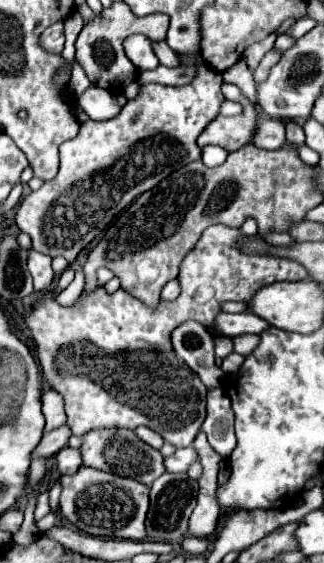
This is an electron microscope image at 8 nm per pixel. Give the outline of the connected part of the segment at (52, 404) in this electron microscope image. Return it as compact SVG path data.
M52 390L44 392L42 404L44 404L42 412L45 417L44 432L50 432L65 424L66 415L64 408L62 408L62 398L56 392L52 392Z

